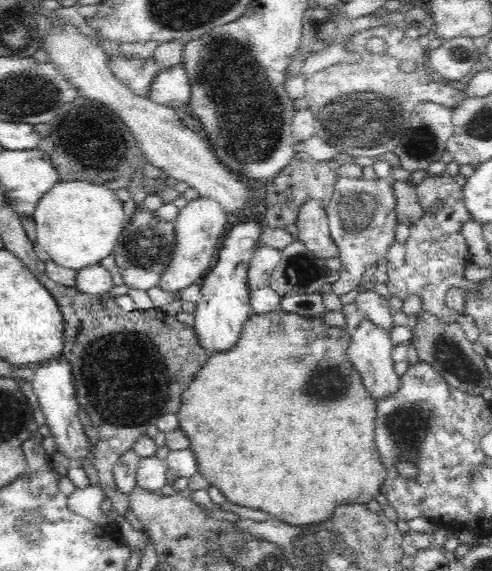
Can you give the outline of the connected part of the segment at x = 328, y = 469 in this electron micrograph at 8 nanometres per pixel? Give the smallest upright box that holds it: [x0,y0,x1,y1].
[176,309,386,526]

